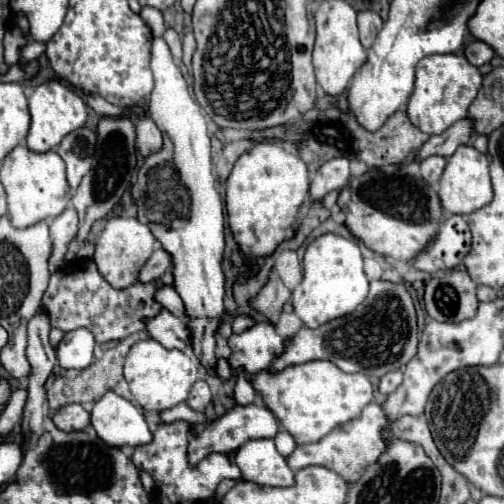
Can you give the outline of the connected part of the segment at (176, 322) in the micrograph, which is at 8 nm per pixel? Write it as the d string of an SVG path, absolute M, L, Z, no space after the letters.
M166 309L154 315L154 319L146 319L146 331L152 339L162 343L162 347L166 349L182 349L184 345L190 343L186 323L170 315L170 311Z

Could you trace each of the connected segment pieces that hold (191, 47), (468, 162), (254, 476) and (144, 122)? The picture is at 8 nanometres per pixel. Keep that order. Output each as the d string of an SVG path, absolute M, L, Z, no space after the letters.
M186 33L186 35L184 35L182 47L184 47L184 57L182 57L182 63L184 63L186 67L190 67L190 59L192 59L194 51L196 51L196 39L194 39L194 35L192 35L192 33Z
M460 145L446 163L446 169L440 179L438 195L440 195L444 211L450 215L470 215L482 209L486 203L490 203L492 185L490 185L490 175L488 175L488 157L478 153L472 145Z
M252 439L236 453L236 465L246 481L270 487L294 485L294 471L288 459L276 451L272 439Z
M140 117L136 123L136 147L142 157L162 149L162 133L150 117Z

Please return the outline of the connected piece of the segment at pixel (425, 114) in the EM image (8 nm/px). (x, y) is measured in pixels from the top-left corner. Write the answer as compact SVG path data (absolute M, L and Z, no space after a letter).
M462 53L450 55L430 55L418 63L414 91L408 99L408 119L420 131L428 135L440 135L458 119L466 117L468 105L474 101L482 83L482 75L474 65L466 61Z

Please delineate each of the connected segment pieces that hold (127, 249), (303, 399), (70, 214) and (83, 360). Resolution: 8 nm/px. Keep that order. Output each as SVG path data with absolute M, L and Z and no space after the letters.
M114 217L106 223L104 231L100 233L100 237L96 239L94 247L94 263L100 271L100 275L114 287L114 289L124 289L130 287L132 283L138 281L138 269L148 261L148 257L154 251L154 235L150 233L150 229L142 223L138 223L138 219L124 219L124 217Z
M310 361L292 365L272 375L260 371L252 379L258 393L262 393L268 409L278 417L280 425L292 433L298 445L314 443L328 435L334 427L358 419L362 409L372 401L372 383L362 373L344 373L330 361Z
M68 207L62 215L58 215L50 223L50 237L54 243L54 251L50 257L50 271L58 271L64 263L64 253L78 231L78 213L74 207Z
M86 329L68 331L56 347L58 363L62 369L86 369L94 361L94 335Z

